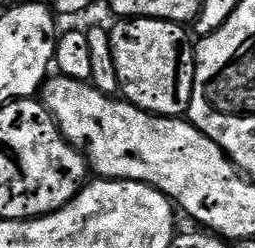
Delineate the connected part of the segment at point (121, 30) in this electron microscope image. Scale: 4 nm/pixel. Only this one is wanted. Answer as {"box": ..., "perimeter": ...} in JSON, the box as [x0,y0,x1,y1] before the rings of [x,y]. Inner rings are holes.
{"box":[110,18,196,117],"perimeter":[[[124,18],[116,23],[120,24],[111,25],[110,35],[114,67],[118,69],[118,82],[123,99],[142,110],[153,112],[156,116],[183,117],[190,106],[196,69],[194,44],[193,41],[188,41],[189,29],[183,24],[154,18]]]}

